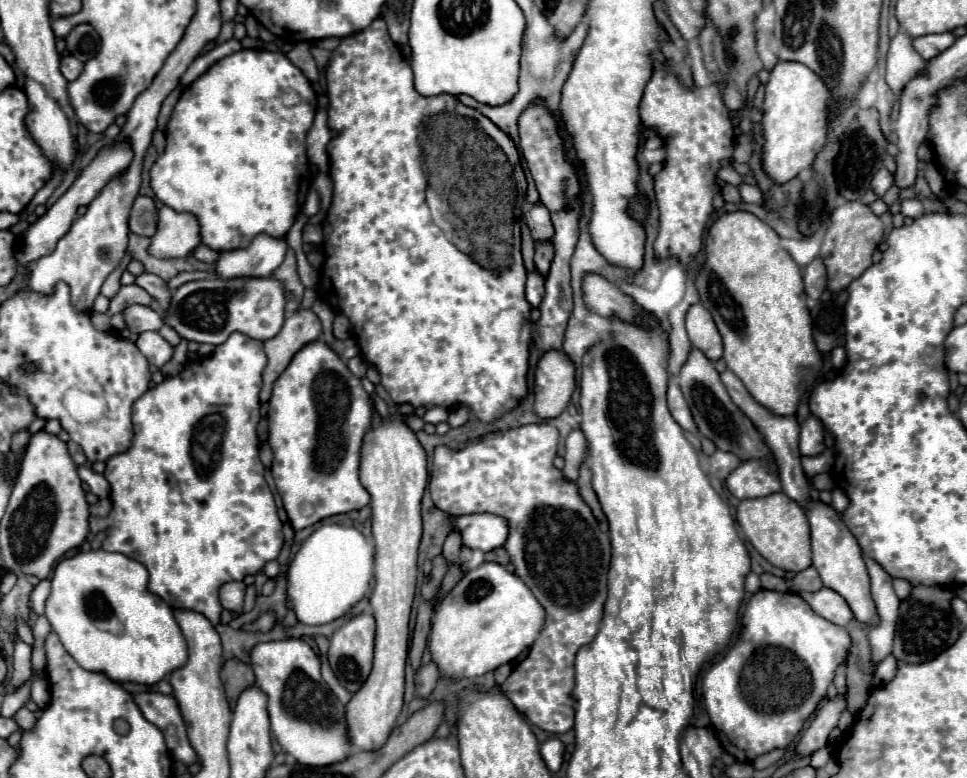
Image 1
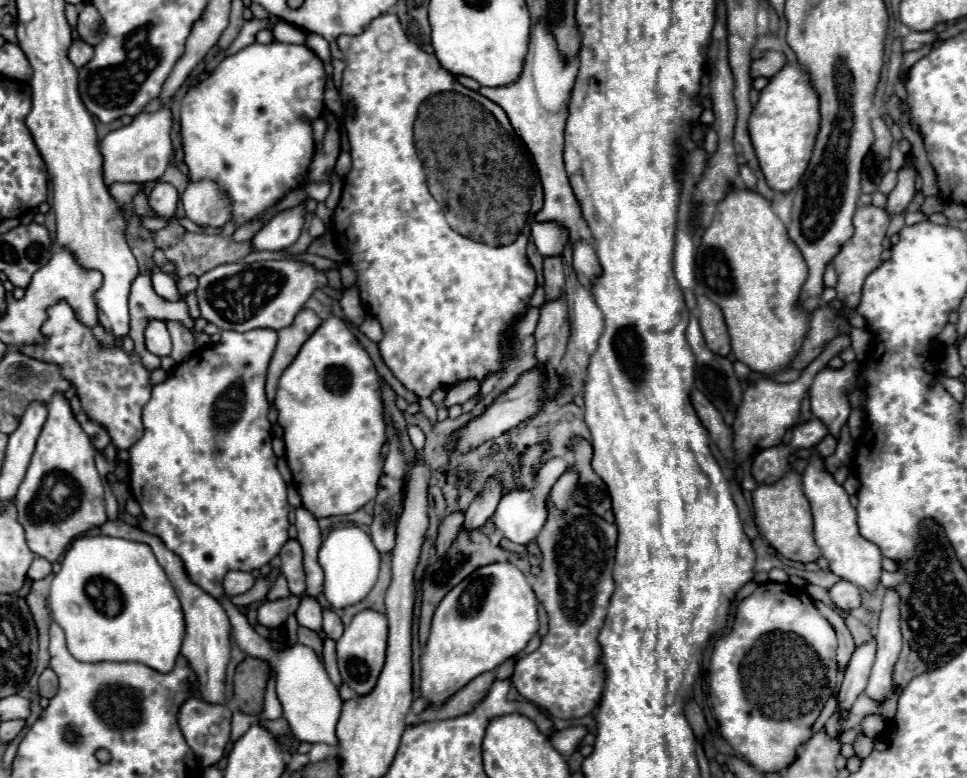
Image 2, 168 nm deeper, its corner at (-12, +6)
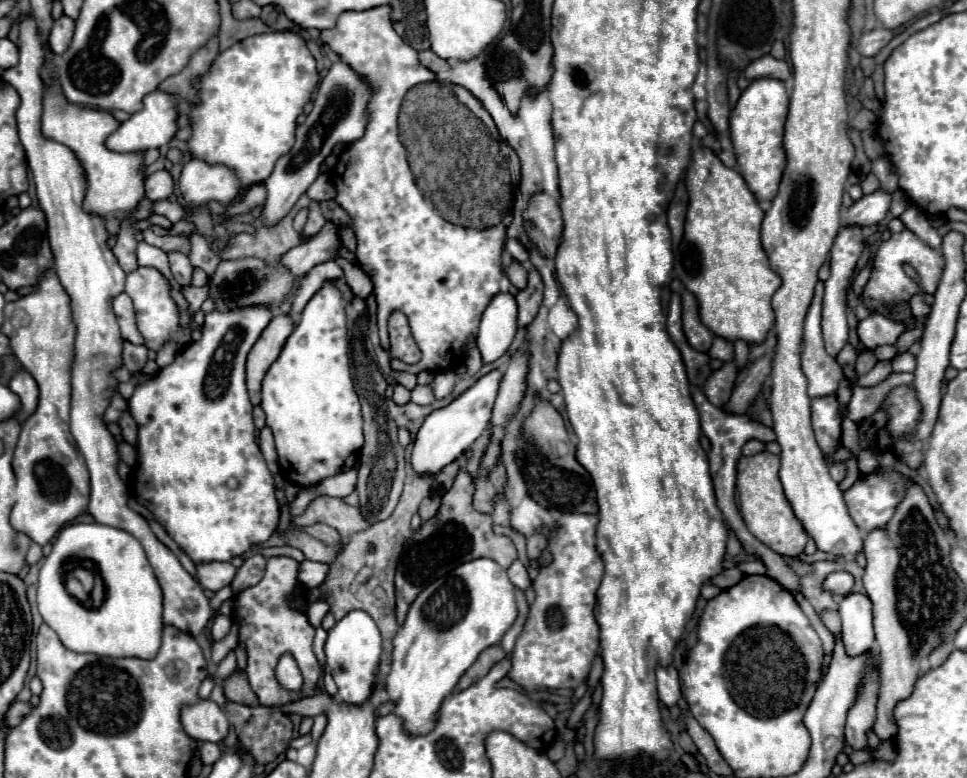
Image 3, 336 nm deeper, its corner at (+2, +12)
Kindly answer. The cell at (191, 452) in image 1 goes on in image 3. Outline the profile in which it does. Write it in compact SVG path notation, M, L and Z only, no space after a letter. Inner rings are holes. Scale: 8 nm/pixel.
M246 306L228 312L212 310L206 314L200 340L176 354L174 362L152 380L138 384L128 400L130 414L138 422L136 500L154 512L168 536L194 564L202 560L232 560L254 544L266 542L278 526L280 508L274 496L274 480L254 440L252 404L244 380L246 356L272 316L266 306Z

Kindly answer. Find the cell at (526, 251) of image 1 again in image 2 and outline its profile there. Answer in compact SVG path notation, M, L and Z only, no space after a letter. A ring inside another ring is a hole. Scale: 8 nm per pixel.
M530 240L530 244L528 244L528 258L530 258L532 268L536 270L538 284L542 284L542 260L544 260L544 256L536 250L536 246L534 246L534 242L532 242L532 240Z

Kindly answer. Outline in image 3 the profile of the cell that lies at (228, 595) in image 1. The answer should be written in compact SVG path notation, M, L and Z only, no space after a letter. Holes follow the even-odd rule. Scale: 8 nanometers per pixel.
M202 562L196 564L196 578L204 590L218 592L234 580L236 568L230 562Z

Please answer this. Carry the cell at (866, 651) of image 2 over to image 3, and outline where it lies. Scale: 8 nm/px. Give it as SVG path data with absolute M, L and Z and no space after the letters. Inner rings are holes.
M848 594L838 606L842 618L842 640L850 656L858 656L876 644L872 628L872 600L866 594Z

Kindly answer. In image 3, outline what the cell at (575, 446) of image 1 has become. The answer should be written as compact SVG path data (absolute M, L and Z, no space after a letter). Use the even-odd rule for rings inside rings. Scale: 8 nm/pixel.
M542 534L530 536L528 538L528 560L538 560L546 546L548 546L548 540Z

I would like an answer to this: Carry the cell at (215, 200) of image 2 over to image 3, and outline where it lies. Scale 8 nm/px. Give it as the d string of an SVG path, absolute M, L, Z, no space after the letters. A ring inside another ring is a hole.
M192 158L180 176L180 192L194 208L206 206L212 200L228 204L238 198L240 190L236 172L224 164L208 164Z

